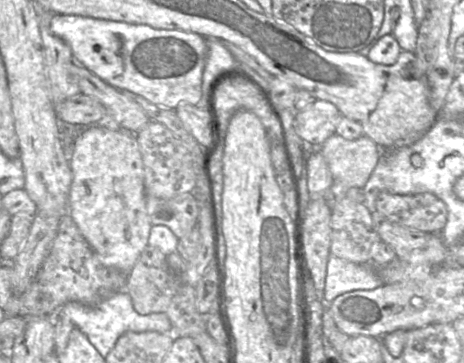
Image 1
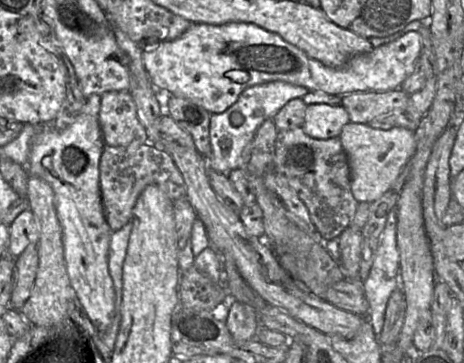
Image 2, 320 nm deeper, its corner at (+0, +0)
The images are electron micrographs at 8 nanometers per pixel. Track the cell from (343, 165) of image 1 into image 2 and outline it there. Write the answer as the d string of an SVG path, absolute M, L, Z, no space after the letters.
M348 122L339 135L351 172L351 192L358 202L373 203L393 185L416 151L415 126L397 125L389 130Z

